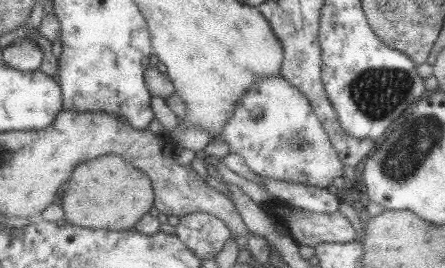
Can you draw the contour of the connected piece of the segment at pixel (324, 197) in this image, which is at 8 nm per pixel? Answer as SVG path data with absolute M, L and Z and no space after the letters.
M261 178L262 188L282 203L312 213L332 213L342 200L339 194L332 195L326 188L304 185L300 182Z

